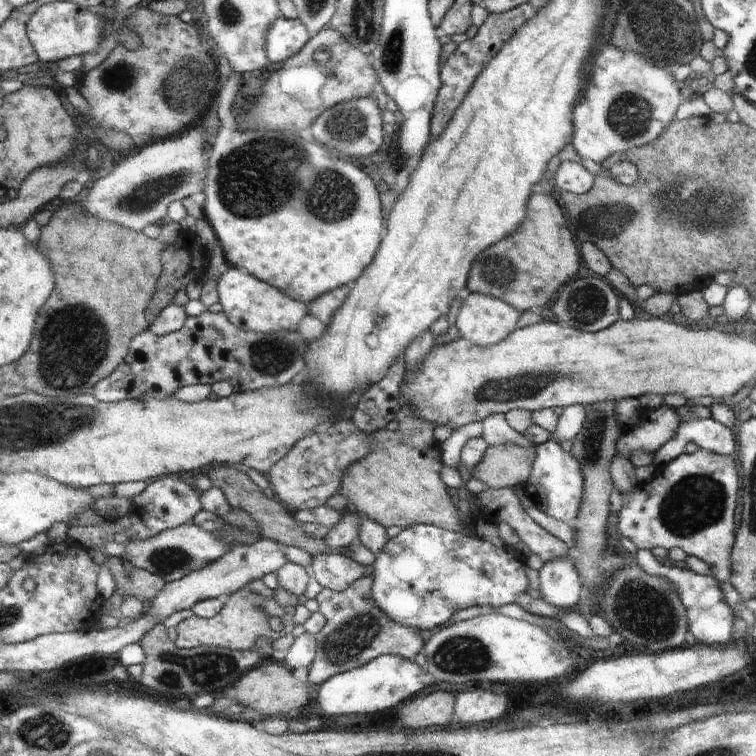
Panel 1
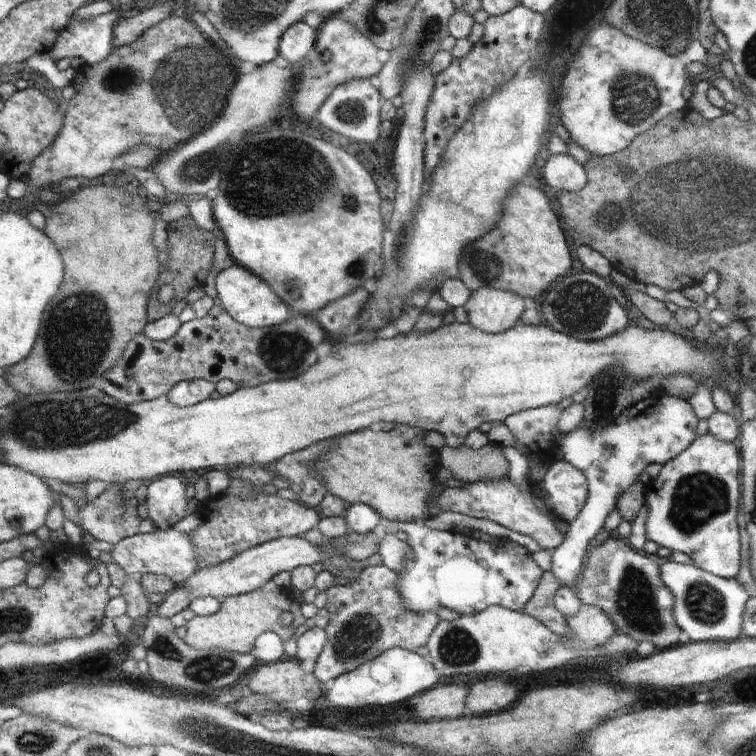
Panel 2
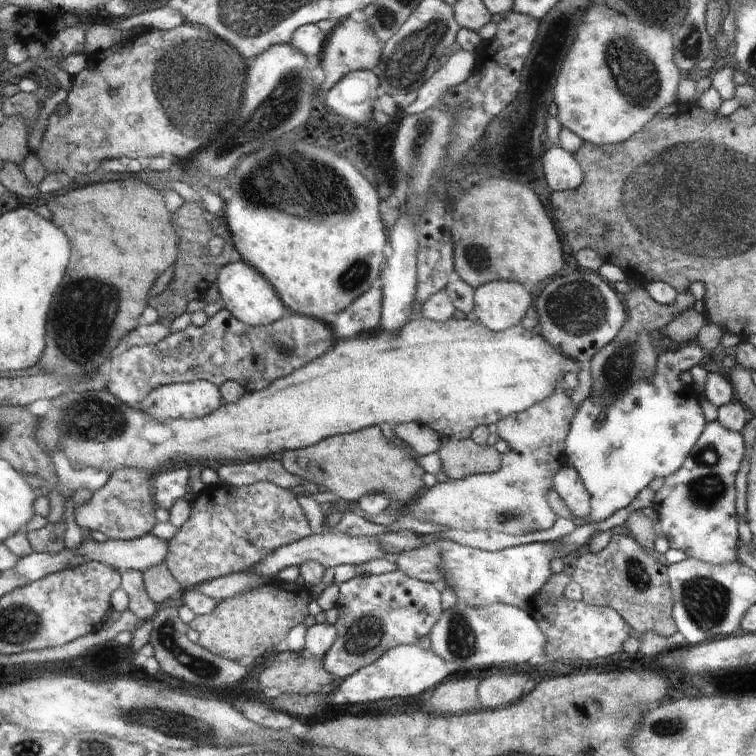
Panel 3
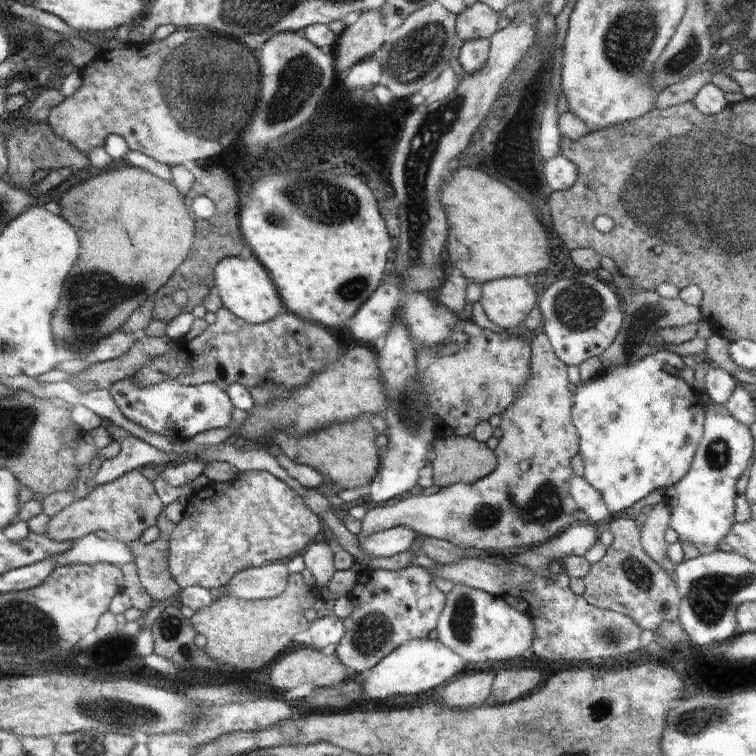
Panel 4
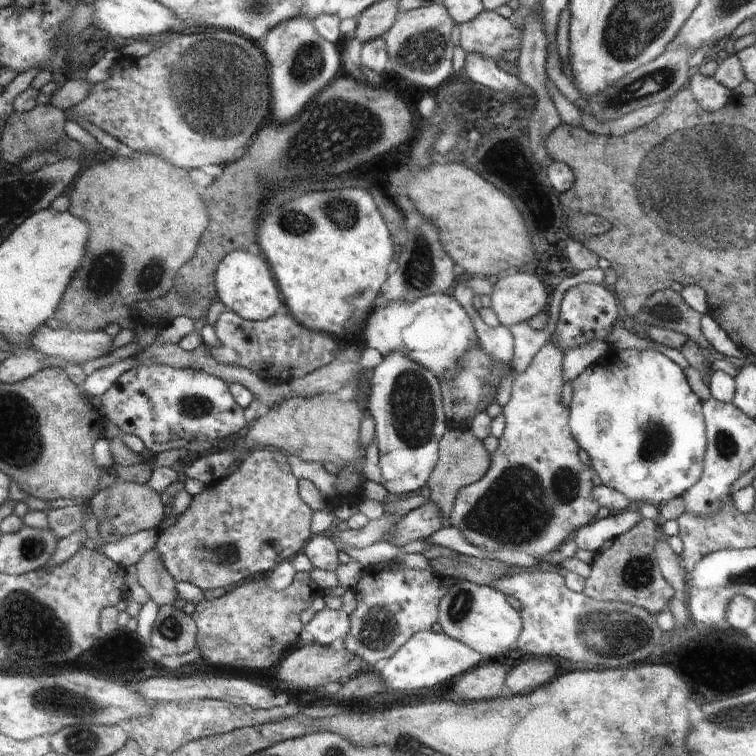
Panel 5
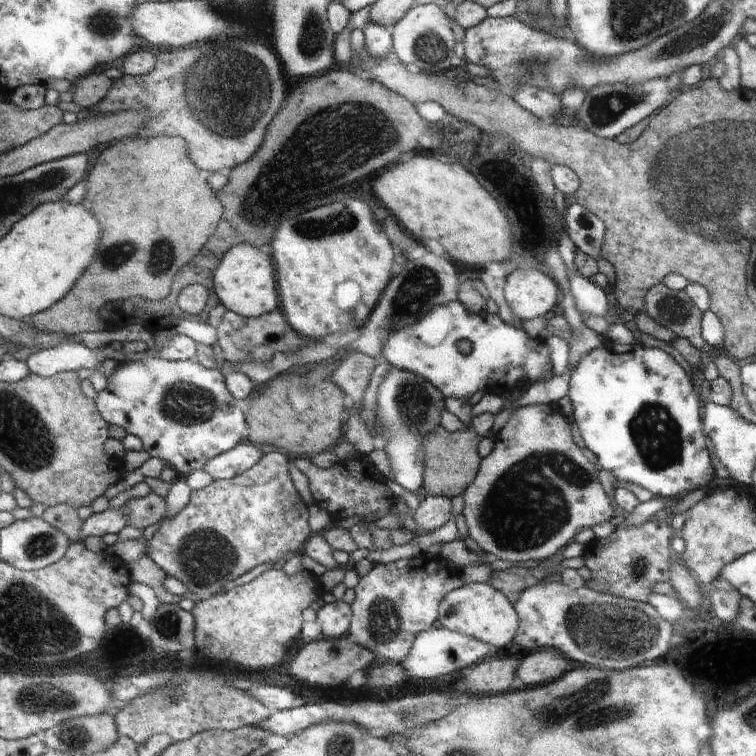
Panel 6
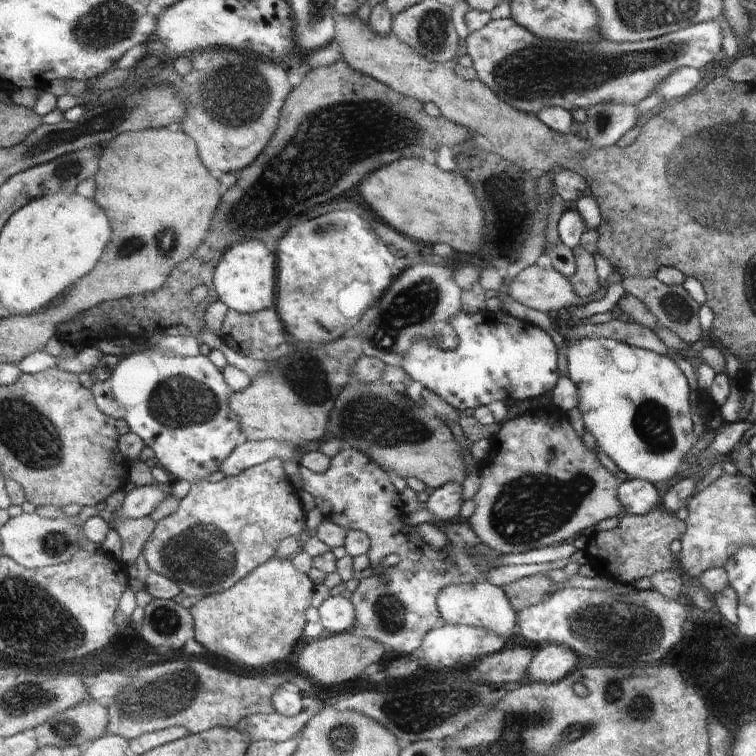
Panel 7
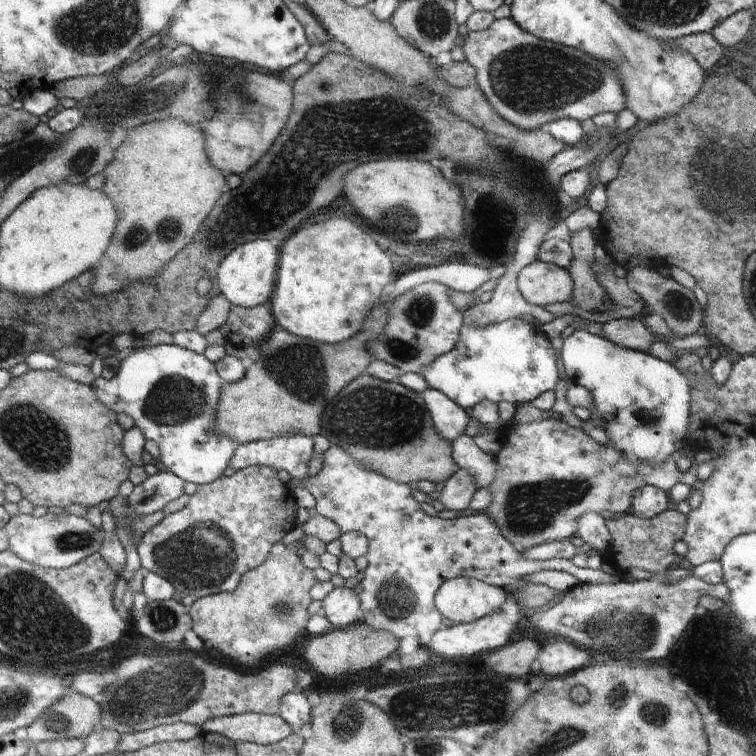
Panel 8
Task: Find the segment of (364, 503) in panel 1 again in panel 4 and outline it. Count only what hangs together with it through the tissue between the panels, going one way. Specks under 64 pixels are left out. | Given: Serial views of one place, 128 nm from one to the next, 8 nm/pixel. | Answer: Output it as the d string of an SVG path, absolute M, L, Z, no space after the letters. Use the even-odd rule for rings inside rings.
M364 413L353 421L328 425L327 429L308 433L304 437L293 437L288 433L278 432L274 434L274 444L280 446L280 450L296 464L310 465L323 476L328 475L341 489L360 488L372 482L380 466L380 449L374 443L374 438L378 434L370 424L370 417L368 413Z

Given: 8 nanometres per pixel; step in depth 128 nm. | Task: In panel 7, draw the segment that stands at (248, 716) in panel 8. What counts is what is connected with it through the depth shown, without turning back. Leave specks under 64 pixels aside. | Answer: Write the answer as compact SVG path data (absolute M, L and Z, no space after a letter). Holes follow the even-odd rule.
M320 699L305 700L305 708L296 716L286 715L274 711L272 714L251 714L250 717L243 718L236 729L247 734L252 740L264 739L272 742L282 742L288 740L294 734L298 734L307 726L307 722L315 716L318 708L323 708L326 704Z

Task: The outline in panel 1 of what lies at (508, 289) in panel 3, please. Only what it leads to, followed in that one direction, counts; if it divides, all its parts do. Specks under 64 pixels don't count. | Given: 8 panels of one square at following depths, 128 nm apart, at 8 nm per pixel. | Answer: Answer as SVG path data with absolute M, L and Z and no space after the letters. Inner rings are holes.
M470 293L459 308L456 326L461 337L487 347L504 341L516 328L520 311L511 303L482 293Z

